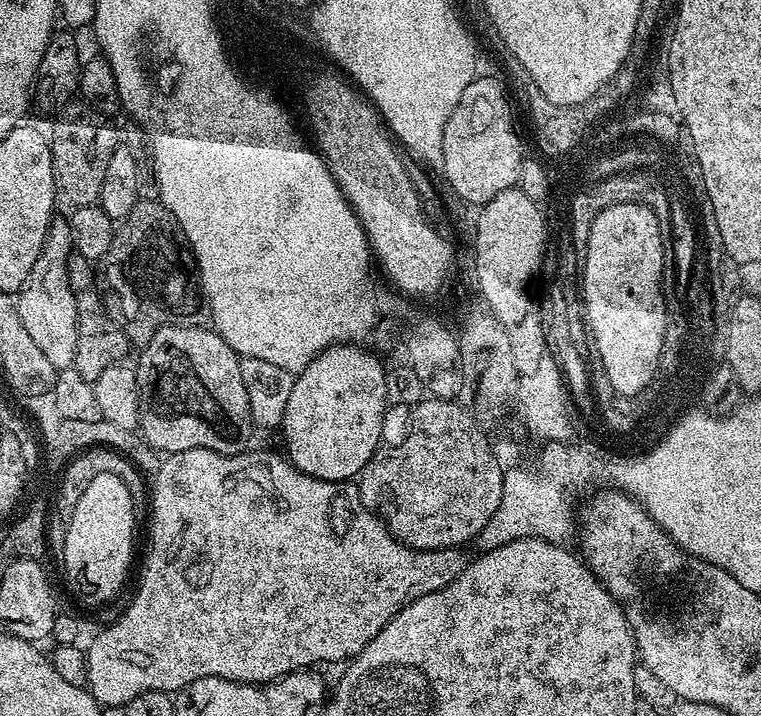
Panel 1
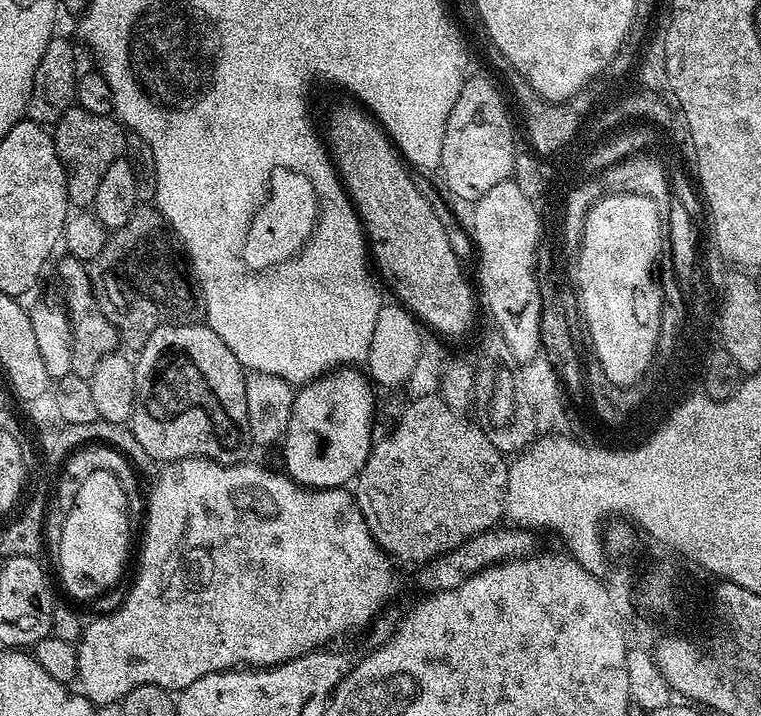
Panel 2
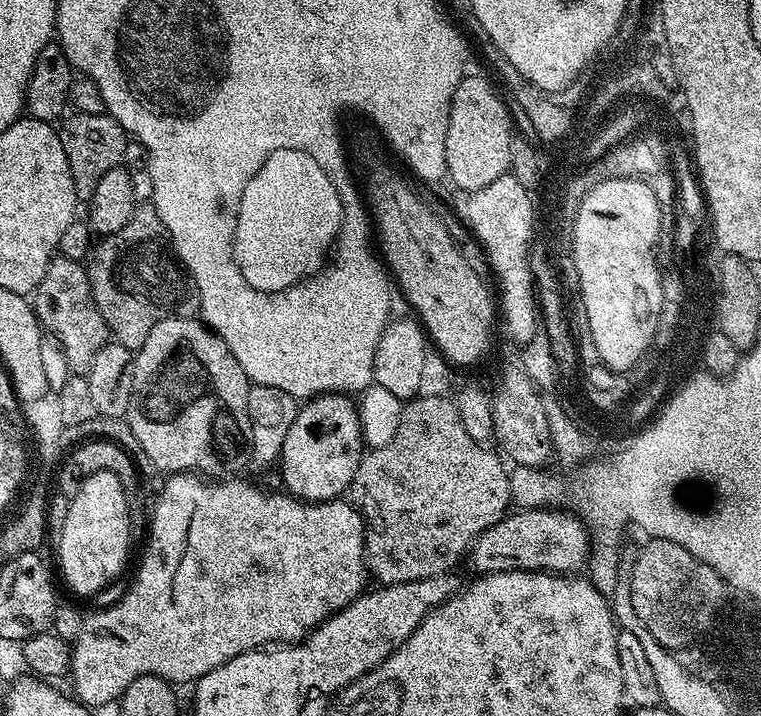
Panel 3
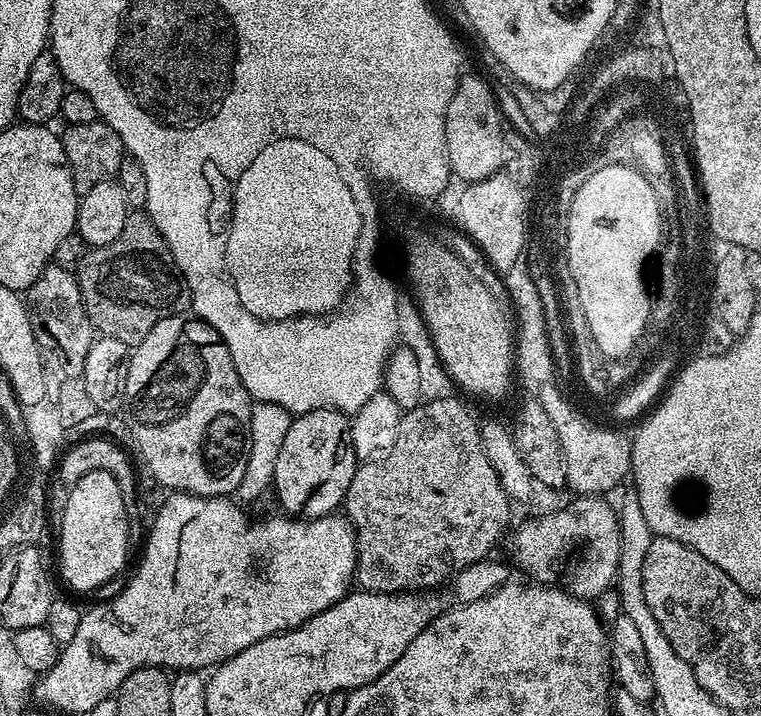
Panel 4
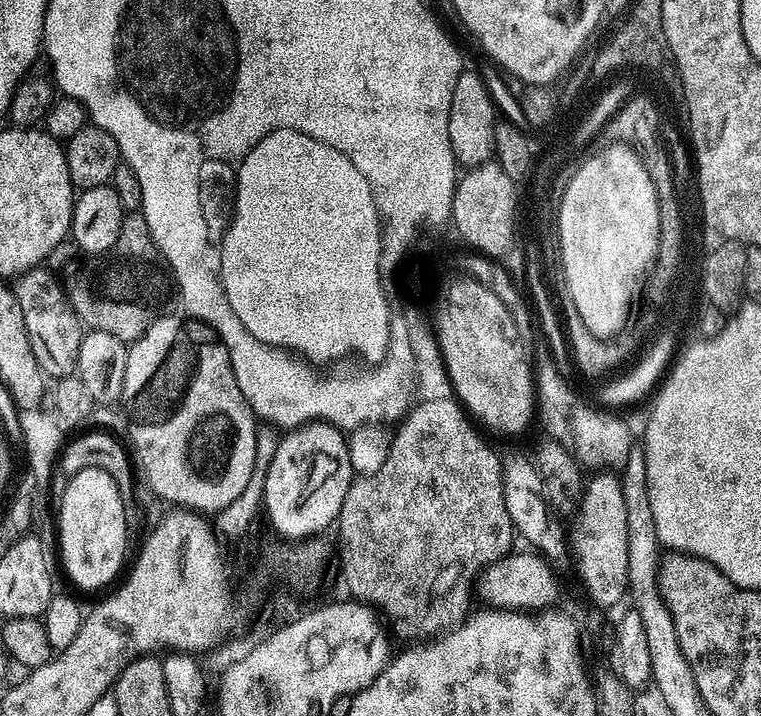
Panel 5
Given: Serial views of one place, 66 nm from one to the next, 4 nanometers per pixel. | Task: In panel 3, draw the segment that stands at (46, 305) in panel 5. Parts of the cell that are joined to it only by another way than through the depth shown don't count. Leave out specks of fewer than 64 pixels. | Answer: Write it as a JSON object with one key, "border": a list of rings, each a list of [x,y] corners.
{"border":[[[57,255],[52,261],[48,276],[44,279],[43,296],[64,331],[64,340],[68,343],[66,353],[69,369],[75,375],[88,377],[98,354],[102,354],[102,350],[113,347],[114,344],[112,328],[106,322],[92,293],[88,268],[79,260]]]}

